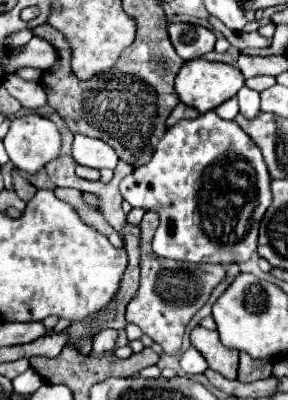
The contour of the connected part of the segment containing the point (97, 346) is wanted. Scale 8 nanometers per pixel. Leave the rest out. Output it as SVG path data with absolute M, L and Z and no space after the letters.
M105 330L99 332L93 340L93 352L95 354L105 354L109 350L115 348L115 340L117 340L117 330Z

